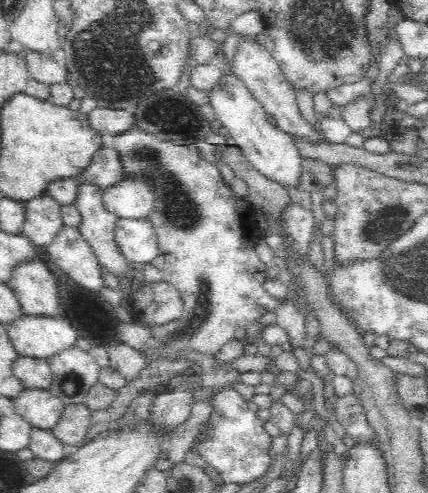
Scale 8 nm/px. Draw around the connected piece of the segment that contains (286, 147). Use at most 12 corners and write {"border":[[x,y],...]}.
{"border":[[233,74],[209,94],[245,159],[302,196],[301,155]]}

